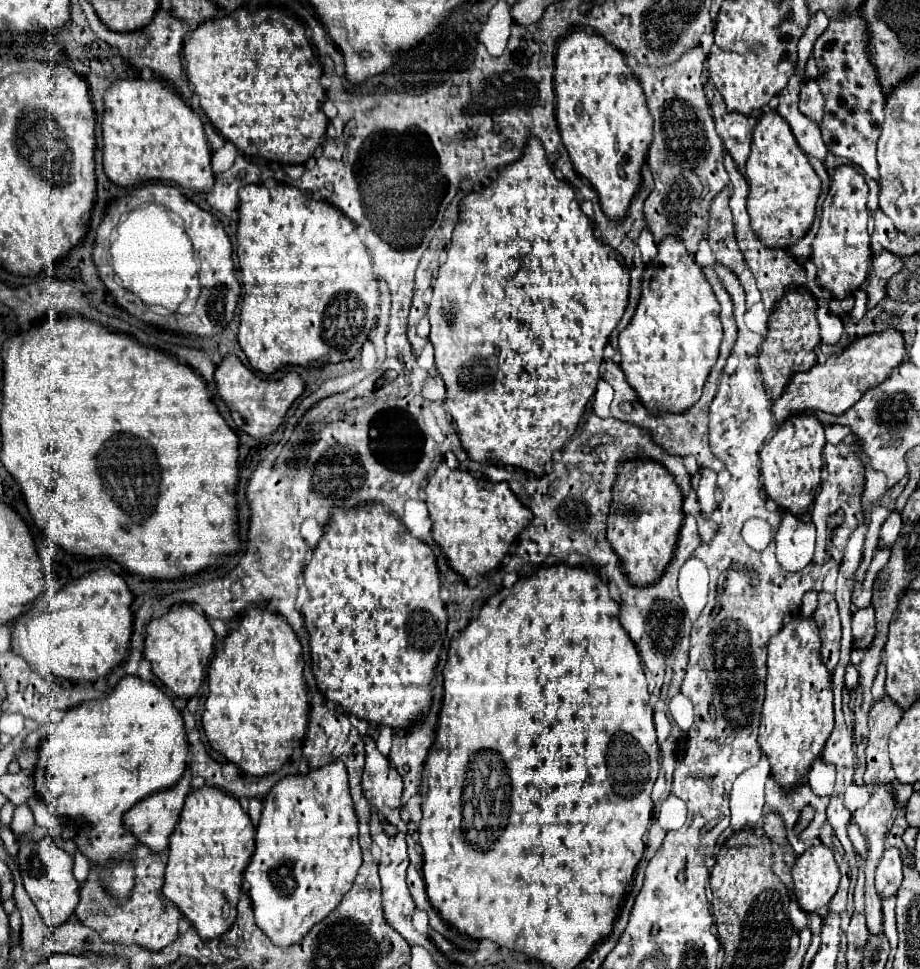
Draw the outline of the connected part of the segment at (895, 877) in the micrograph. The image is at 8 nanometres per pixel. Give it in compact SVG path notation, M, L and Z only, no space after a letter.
M888 847L880 859L878 871L876 871L876 891L880 899L890 899L896 897L900 885L902 885L902 857L900 849Z

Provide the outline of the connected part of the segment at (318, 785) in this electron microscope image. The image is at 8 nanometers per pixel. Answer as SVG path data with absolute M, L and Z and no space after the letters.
M340 759L304 775L282 777L262 801L256 849L244 871L258 927L278 947L290 947L320 923L352 889L362 865L358 819Z

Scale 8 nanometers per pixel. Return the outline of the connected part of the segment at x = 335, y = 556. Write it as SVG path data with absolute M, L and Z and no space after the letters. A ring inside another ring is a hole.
M382 503L350 509L334 507L324 535L304 569L310 599L302 607L310 635L312 671L322 695L346 713L392 729L412 727L430 709L430 681L446 637L446 607L440 599L440 573L432 549L410 535Z

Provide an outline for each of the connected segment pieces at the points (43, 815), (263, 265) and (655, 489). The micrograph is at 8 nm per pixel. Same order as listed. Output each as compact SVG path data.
M32 795L32 797L26 801L26 805L30 807L30 811L32 811L36 823L46 829L46 835L50 835L50 837L52 837L58 845L62 845L62 849L66 849L68 853L74 853L74 843L72 843L72 841L70 841L70 843L64 843L64 841L62 841L62 837L60 837L60 823L58 823L58 819L50 813L48 805L46 805L38 795Z
M246 185L240 191L240 205L238 205L238 263L240 263L240 275L242 275L242 307L240 307L240 327L238 327L238 341L242 351L246 353L250 365L260 373L274 373L276 369L284 365L322 365L322 363L336 363L342 359L354 359L364 341L368 339L368 333L376 325L376 307L378 307L378 283L374 281L372 263L366 253L364 243L356 235L356 225L336 207L332 207L326 201L316 201L308 193L290 187L290 185L278 185L278 187L264 187L264 185Z
M638 459L620 467L612 489L608 541L634 585L650 585L662 575L672 559L682 519L682 491L662 463L656 463L654 459Z

